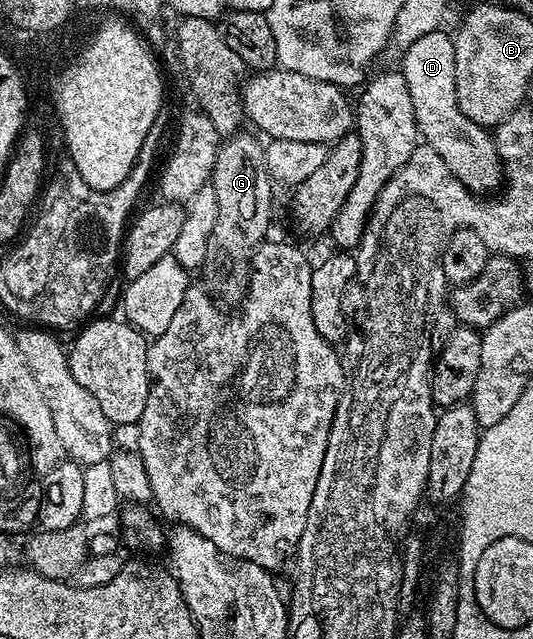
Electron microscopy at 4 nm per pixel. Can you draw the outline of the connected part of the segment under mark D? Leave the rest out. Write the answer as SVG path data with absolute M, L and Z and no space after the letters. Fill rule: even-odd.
M440 29L428 35L423 35L420 39L415 39L411 46L402 52L403 65L400 66L399 70L404 75L409 89L418 134L422 137L422 140L439 153L448 169L468 189L476 193L484 193L483 191L491 191L502 184L503 162L498 153L496 138L484 126L475 123L459 110L458 97L455 95L453 37L445 32L446 30Z

